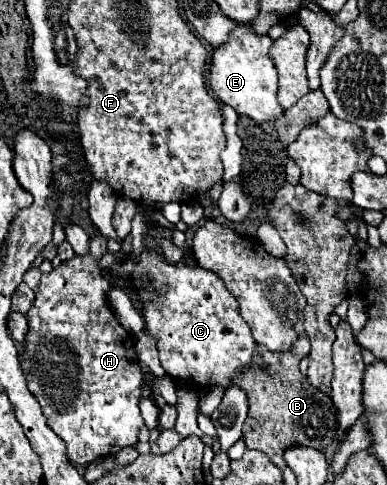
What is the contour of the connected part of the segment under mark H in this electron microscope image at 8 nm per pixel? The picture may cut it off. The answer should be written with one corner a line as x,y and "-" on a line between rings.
94,234
86,254
74,254
50,274
42,274
42,280
34,290
36,298
32,308
26,312
28,334
22,344
24,350
18,356
22,372
26,374
28,390
34,394
34,398
38,398
42,414
46,414
46,422
50,422
54,434
66,442
66,454
76,464
88,464
98,456
110,454
112,448
116,454
126,446
134,446
138,442
138,432
144,426
138,408
142,400
144,374
132,346
132,334
124,330
108,304
112,280
100,266
106,246
108,240
102,234

